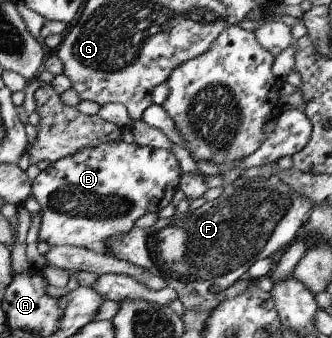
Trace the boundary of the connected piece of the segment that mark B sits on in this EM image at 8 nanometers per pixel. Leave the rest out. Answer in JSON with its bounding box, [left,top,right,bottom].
[31,140,181,248]

